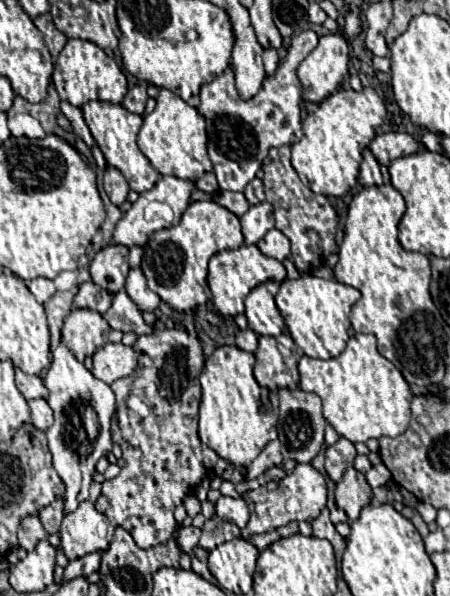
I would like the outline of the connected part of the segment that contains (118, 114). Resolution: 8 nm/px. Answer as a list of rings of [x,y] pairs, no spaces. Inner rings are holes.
[[[92,100],[92,104],[88,104],[88,106],[90,106],[90,112],[84,112],[84,120],[92,132],[92,138],[104,152],[106,162],[110,166],[118,168],[124,174],[124,178],[128,180],[130,188],[136,190],[138,194],[150,190],[158,182],[160,174],[154,170],[150,160],[140,152],[140,148],[136,144],[136,136],[142,126],[142,116],[128,112],[122,104],[100,104],[100,100]]]

